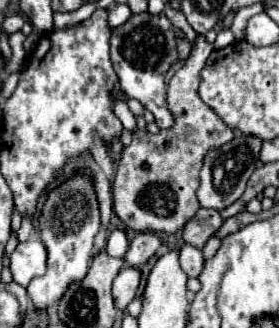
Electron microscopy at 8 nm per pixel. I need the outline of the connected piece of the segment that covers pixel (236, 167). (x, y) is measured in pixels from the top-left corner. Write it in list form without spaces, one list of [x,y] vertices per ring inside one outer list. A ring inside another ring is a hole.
[[[243,135],[239,139],[233,139],[225,145],[221,145],[219,149],[211,149],[207,153],[207,157],[203,159],[203,169],[201,169],[201,185],[197,189],[197,199],[201,203],[201,207],[213,207],[213,209],[225,209],[231,203],[235,203],[243,191],[245,191],[245,183],[249,179],[249,175],[255,169],[255,163],[259,161],[259,151],[261,151],[263,141],[253,137],[253,135]],[[217,167],[223,167],[223,175],[217,175]]]

